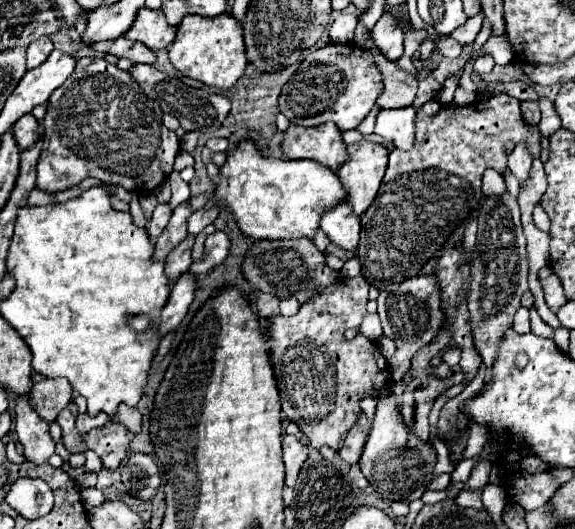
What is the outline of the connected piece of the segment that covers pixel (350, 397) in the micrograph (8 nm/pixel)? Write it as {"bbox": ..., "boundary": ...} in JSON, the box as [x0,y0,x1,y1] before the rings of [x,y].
{"bbox":[269,276,391,450],"boundary":[[[363,276],[343,278],[341,282],[331,286],[327,292],[305,302],[295,316],[271,318],[269,350],[271,350],[273,368],[275,368],[277,388],[281,394],[283,416],[301,428],[301,432],[309,440],[309,446],[313,446],[313,448],[329,446],[333,450],[339,450],[343,446],[345,434],[349,432],[349,428],[355,424],[355,420],[363,412],[359,406],[361,400],[367,396],[385,398],[391,388],[389,386],[389,366],[387,366],[387,360],[381,354],[379,346],[361,332],[357,332],[357,336],[351,340],[345,338],[345,332],[349,328],[359,330],[359,326],[365,318],[367,292],[369,292],[369,284],[365,282]]]}

